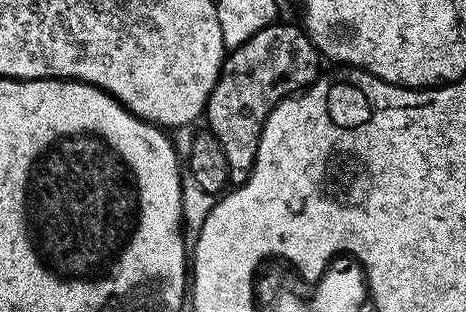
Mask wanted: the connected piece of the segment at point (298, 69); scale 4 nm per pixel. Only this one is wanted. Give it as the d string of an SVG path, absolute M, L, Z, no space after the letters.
M299 23L270 24L258 30L252 38L225 55L220 77L208 99L206 128L214 134L214 138L218 138L218 142L222 142L222 150L230 166L229 185L239 186L250 178L254 170L254 162L258 158L258 146L262 138L264 123L268 120L269 114L280 105L282 100L288 96L295 96L296 93L309 88L315 80L319 80L322 75L320 64L322 65L320 51L312 45L311 36L305 33Z

